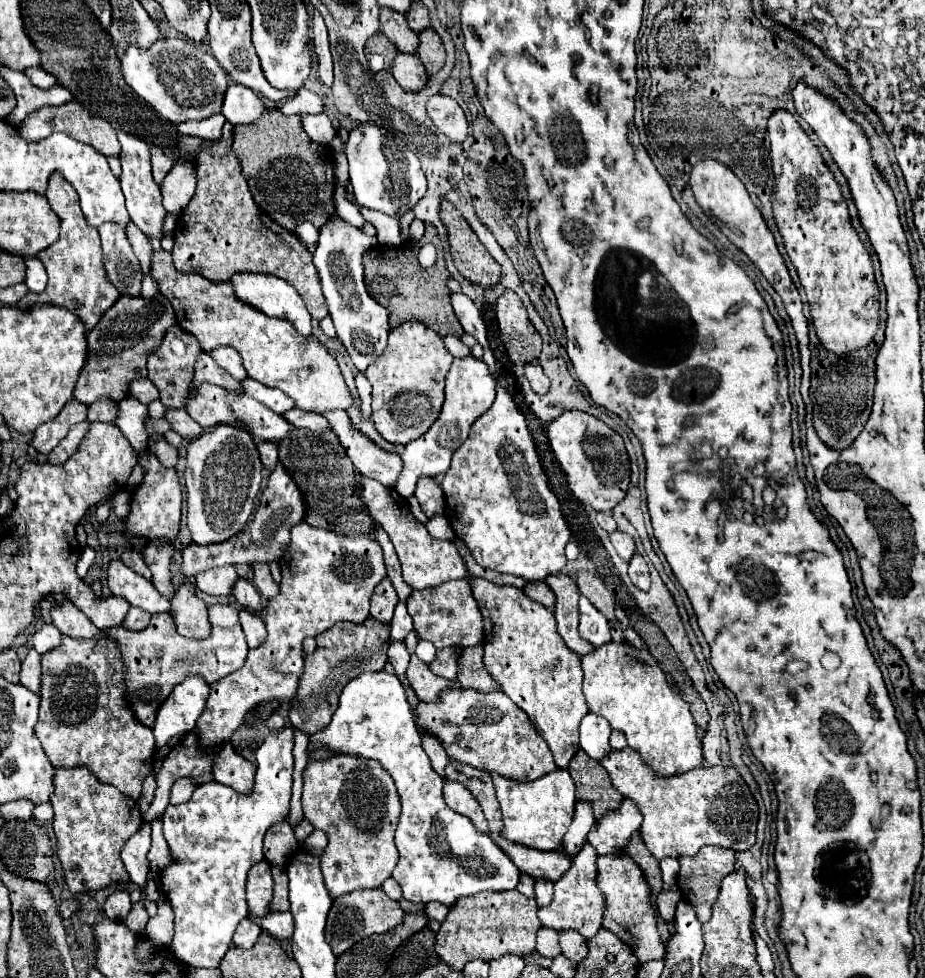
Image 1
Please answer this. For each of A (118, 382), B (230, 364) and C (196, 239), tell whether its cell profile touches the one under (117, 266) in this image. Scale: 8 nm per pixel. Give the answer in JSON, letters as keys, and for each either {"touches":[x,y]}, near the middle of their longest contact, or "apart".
{"A":{"touches":[130,294]},"B":"apart","C":"apart"}

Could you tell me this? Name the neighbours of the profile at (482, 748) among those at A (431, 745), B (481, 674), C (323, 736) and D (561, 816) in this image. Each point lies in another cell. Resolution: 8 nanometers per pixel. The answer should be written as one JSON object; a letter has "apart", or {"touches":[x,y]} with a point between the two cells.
{"A":{"touches":[438,740]},"B":{"touches":[477,691]},"C":{"touches":[416,723]},"D":{"touches":[520,779]}}

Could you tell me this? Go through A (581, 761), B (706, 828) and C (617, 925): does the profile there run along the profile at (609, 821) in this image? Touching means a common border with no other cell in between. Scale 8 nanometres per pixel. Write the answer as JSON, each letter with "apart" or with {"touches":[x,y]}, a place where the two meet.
{"A":{"touches":[610,809]},"B":{"touches":[637,809]},"C":{"touches":[610,853]}}

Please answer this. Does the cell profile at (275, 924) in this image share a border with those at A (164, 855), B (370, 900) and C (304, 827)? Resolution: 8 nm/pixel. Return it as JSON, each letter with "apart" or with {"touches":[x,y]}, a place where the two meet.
{"A":"apart","B":"apart","C":"apart"}

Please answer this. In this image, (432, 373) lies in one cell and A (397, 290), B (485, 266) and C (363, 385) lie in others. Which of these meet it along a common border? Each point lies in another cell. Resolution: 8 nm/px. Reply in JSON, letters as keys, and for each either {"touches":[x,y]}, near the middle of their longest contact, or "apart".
{"A":{"touches":[421,323]},"B":"apart","C":{"touches":[371,392]}}

